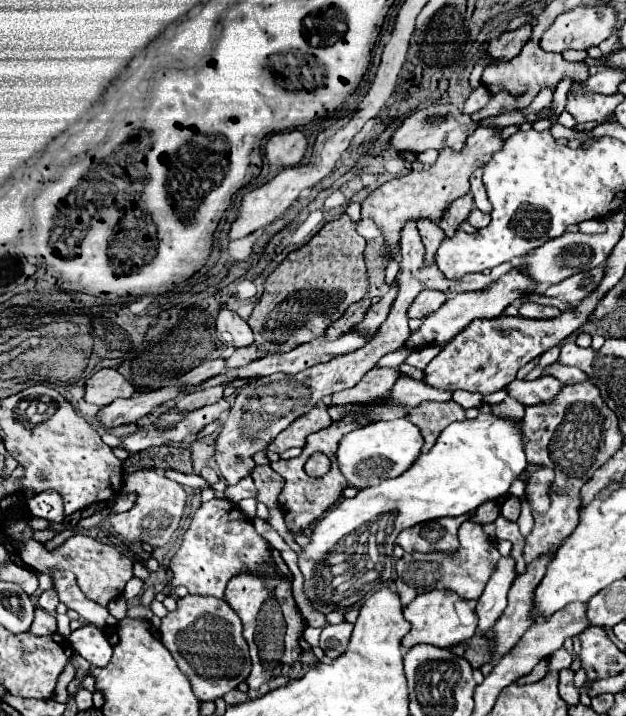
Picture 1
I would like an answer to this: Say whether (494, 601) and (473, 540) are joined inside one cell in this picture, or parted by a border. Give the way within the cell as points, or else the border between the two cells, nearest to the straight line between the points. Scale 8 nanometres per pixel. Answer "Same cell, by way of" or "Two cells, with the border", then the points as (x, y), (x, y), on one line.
Two cells, with the border (477, 600), (482, 596), (490, 577), (494, 574), (495, 568), (502, 558)

